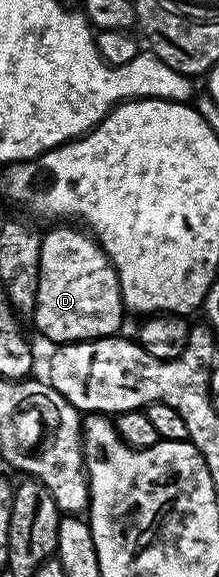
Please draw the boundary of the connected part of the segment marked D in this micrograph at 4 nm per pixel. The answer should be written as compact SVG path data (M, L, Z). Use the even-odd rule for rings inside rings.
M60 223L57 229L52 229L49 233L45 232L41 236L42 255L40 256L40 270L38 271L38 303L36 304L36 312L34 314L34 322L36 321L36 329L44 337L49 337L50 340L56 341L52 343L67 343L69 341L92 341L96 337L115 337L121 332L120 324L126 318L126 310L124 308L124 300L120 294L120 280L116 274L116 269L112 266L104 250L100 248L100 244L96 238L89 235L83 228L71 229L71 224Z

